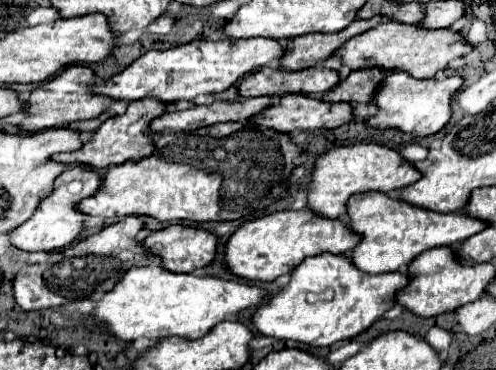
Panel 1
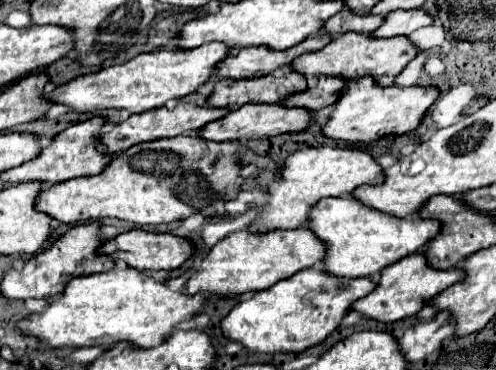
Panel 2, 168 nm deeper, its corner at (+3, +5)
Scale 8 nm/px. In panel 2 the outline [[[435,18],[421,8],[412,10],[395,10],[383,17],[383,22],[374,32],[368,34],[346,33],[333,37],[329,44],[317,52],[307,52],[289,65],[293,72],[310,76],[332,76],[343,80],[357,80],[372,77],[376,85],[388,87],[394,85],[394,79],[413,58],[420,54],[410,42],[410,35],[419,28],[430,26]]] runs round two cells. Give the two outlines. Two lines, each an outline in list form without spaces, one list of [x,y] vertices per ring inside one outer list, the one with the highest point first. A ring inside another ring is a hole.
[[[421,8],[395,10],[383,17],[383,22],[369,35],[372,38],[410,37],[419,28],[430,26],[435,18]]]
[[[346,33],[333,37],[329,44],[317,52],[307,52],[289,65],[293,72],[310,76],[332,76],[343,80],[357,80],[362,77],[372,77],[376,85],[388,87],[394,85],[394,79],[402,69],[416,58],[420,52],[410,42],[409,37],[372,38],[368,34]]]

